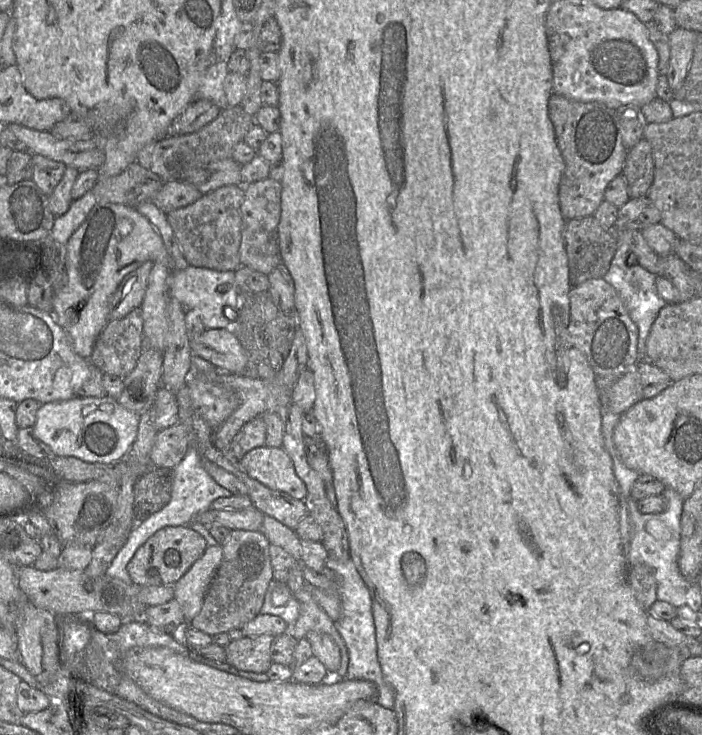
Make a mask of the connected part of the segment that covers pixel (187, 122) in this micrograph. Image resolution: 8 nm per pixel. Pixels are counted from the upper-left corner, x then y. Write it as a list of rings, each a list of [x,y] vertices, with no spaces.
[[[195,99],[184,112],[171,124],[168,136],[180,136],[194,133],[211,121],[221,112],[221,109],[206,99]]]

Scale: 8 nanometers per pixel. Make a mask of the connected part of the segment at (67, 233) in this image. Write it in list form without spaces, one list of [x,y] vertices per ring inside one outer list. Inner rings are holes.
[[[89,190],[79,199],[73,200],[65,214],[55,217],[51,231],[54,244],[64,247],[95,205],[96,198],[92,190]]]

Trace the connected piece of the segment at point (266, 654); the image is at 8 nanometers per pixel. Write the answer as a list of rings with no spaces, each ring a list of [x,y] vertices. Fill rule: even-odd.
[[[272,635],[247,636],[230,641],[225,647],[226,663],[236,670],[266,673],[272,663]]]

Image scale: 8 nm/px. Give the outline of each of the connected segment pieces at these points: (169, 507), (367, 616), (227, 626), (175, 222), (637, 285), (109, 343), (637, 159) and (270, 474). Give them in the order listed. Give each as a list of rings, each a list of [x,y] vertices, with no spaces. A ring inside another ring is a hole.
[[[190,445],[185,456],[173,468],[173,483],[171,498],[167,505],[161,510],[148,516],[145,520],[136,522],[131,530],[128,539],[121,550],[117,553],[111,565],[106,571],[106,575],[117,578],[124,583],[131,583],[127,565],[140,548],[157,531],[169,526],[188,525],[194,518],[211,508],[211,504],[218,498],[230,497],[232,493],[219,485],[203,468],[201,464],[201,454],[195,445]]]
[[[309,568],[303,569],[305,581],[314,588],[324,592],[338,591],[341,600],[341,615],[335,626],[342,637],[349,655],[349,665],[346,679],[367,680],[377,687],[375,701],[386,709],[393,710],[395,693],[384,680],[377,656],[376,633],[372,611],[372,600],[368,588],[364,584],[360,575],[353,573],[336,573],[325,569],[322,572],[314,572]]]
[[[232,530],[222,547],[222,561],[212,580],[200,612],[188,623],[189,627],[210,636],[241,629],[261,614],[273,568],[269,555],[270,542],[262,531]]]
[[[227,185],[204,194],[194,203],[175,209],[167,215],[182,253],[190,266],[218,271],[236,271],[241,266],[240,244],[242,231],[241,205],[244,186]]]
[[[617,245],[615,254],[611,261],[609,270],[603,276],[603,279],[608,282],[617,291],[625,308],[627,309],[630,318],[638,328],[638,362],[645,359],[646,342],[654,321],[657,318],[659,311],[667,304],[662,299],[656,290],[655,280],[657,275],[651,273],[636,263],[635,257],[630,256],[630,251],[626,245]]]
[[[135,308],[122,319],[109,320],[94,344],[89,362],[102,373],[125,378],[136,367],[143,338],[143,311]]]
[[[644,138],[627,150],[622,176],[630,198],[647,195],[654,179],[654,164],[651,146]]]
[[[257,447],[239,460],[247,475],[272,490],[304,500],[307,487],[297,475],[292,459],[283,447]]]

